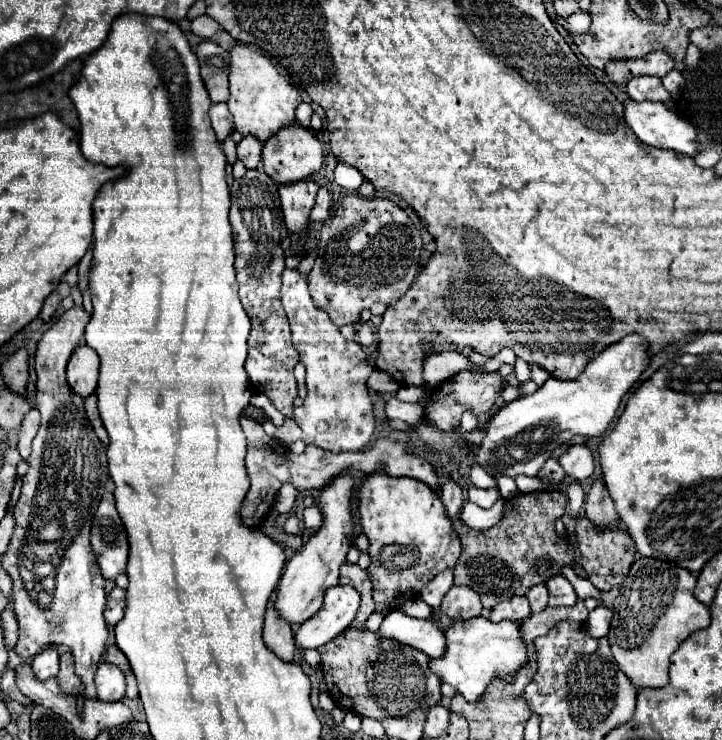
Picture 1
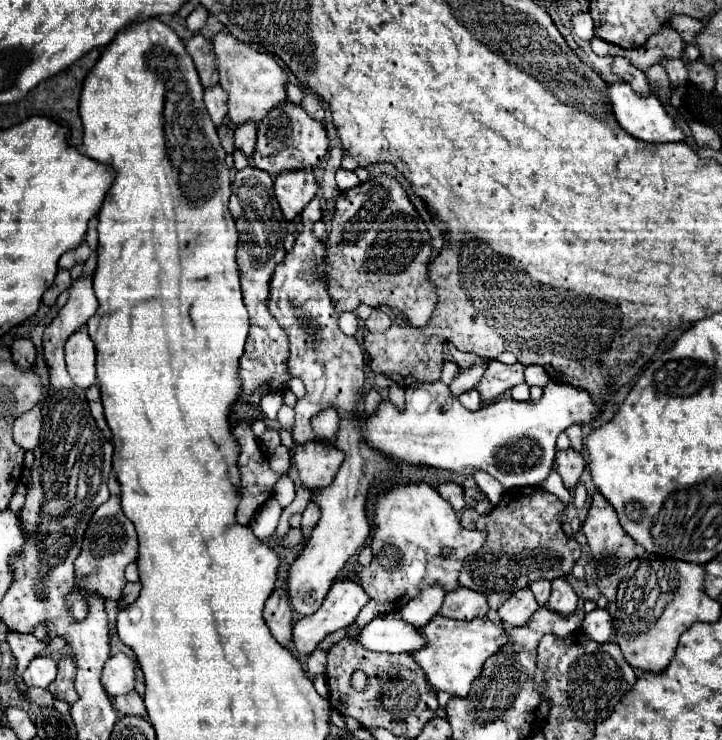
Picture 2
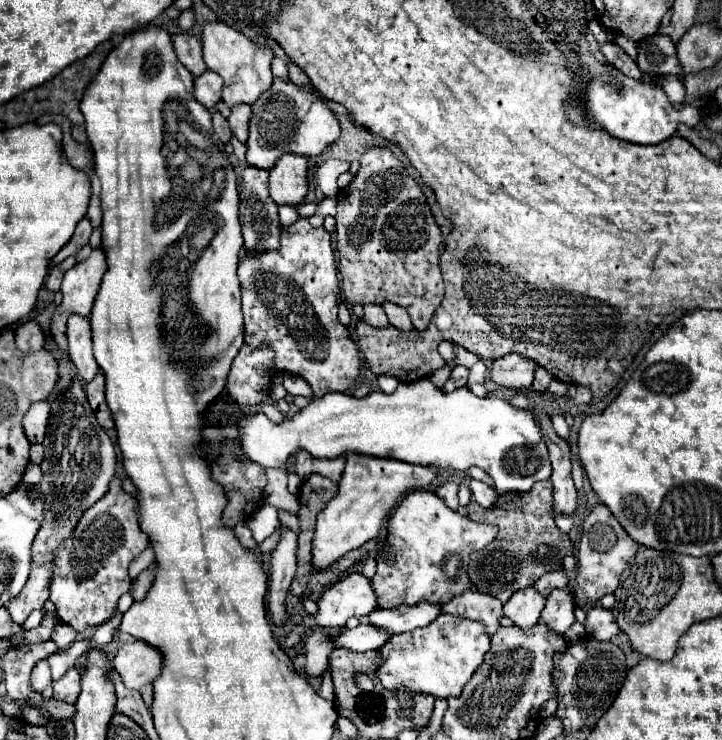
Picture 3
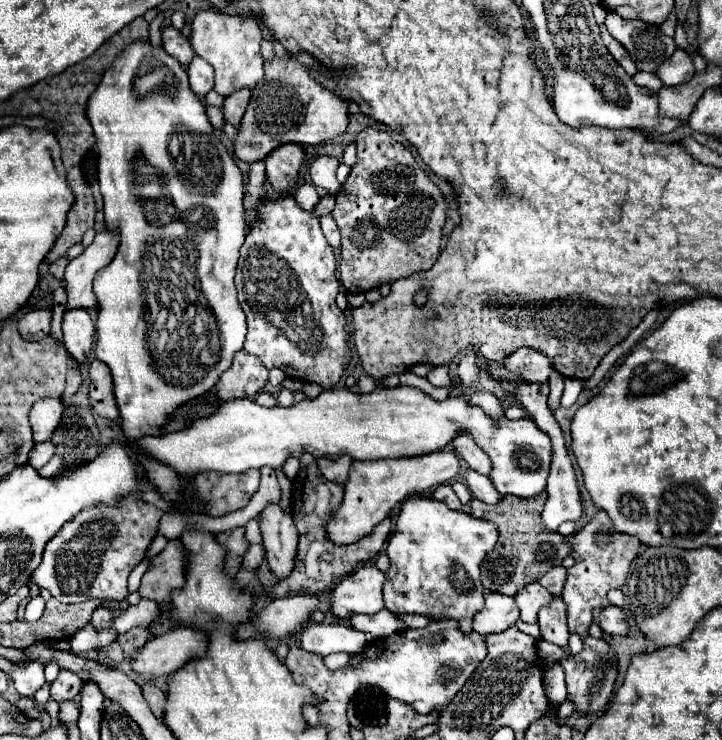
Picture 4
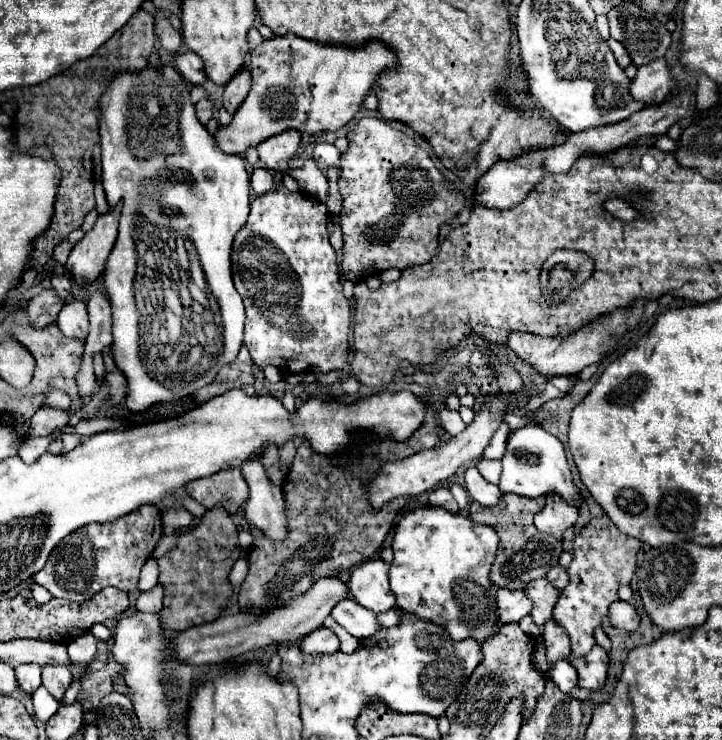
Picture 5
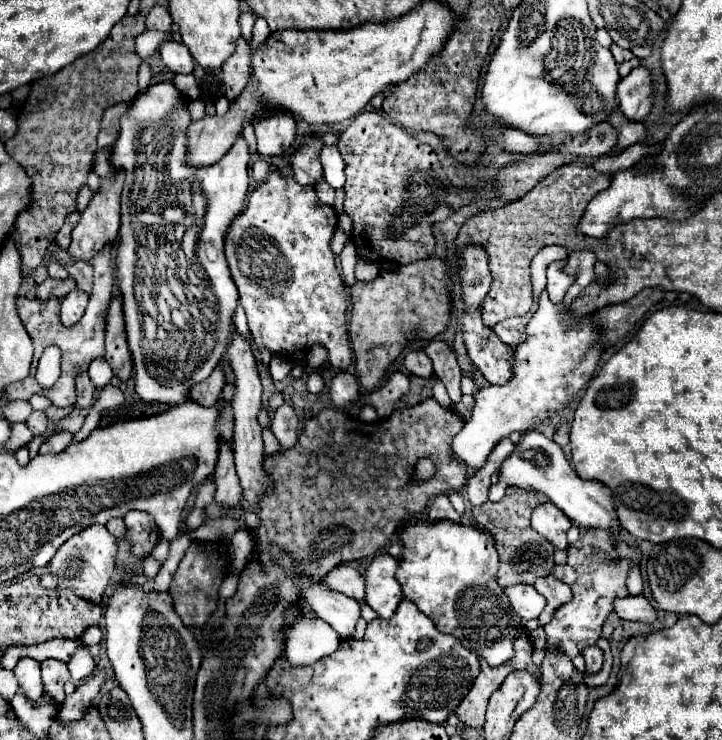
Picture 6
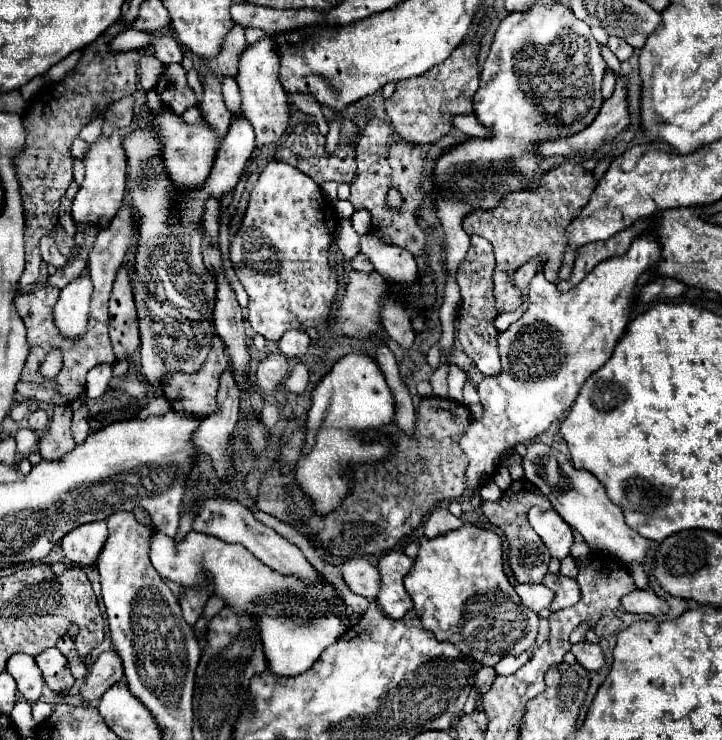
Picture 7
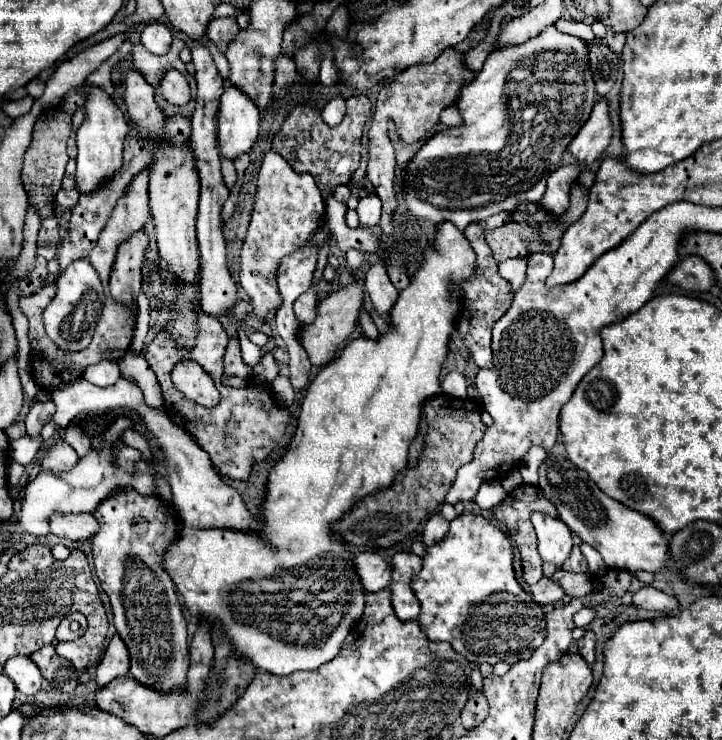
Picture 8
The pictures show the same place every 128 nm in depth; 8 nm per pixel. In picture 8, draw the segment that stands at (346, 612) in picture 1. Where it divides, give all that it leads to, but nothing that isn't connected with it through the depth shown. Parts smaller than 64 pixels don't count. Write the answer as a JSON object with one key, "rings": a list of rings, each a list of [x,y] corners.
{"rings":[[[400,552],[392,558],[392,606],[400,620],[416,620],[420,614],[420,602],[412,592],[412,580],[416,580],[422,568],[422,558],[412,552]]]}

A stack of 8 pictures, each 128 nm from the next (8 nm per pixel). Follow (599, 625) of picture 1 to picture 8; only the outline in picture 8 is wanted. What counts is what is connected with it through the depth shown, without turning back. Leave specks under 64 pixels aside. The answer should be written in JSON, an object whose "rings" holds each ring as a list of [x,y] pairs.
{"rings":[[[642,586],[634,594],[632,602],[644,610],[654,610],[654,612],[676,612],[680,608],[680,604],[674,596],[668,596],[652,586]]]}

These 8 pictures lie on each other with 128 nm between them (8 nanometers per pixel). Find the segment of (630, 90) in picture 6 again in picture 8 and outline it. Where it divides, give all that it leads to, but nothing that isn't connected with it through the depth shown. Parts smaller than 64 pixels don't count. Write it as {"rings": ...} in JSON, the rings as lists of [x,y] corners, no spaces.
{"rings":[[[598,100],[588,122],[580,128],[568,150],[574,154],[578,162],[592,164],[610,144],[612,138],[612,124],[608,116],[606,100]]]}

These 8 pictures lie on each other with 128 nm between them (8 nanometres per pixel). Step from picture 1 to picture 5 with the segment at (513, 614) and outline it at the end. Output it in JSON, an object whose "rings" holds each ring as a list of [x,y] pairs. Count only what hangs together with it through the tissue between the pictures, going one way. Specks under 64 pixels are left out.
{"rings":[[[538,578],[532,580],[526,588],[524,588],[526,596],[534,600],[534,610],[530,612],[532,620],[536,622],[536,626],[540,630],[544,630],[544,624],[548,622],[548,618],[552,616],[552,608],[556,604],[556,600],[560,598],[560,590],[552,588],[552,584],[548,584],[546,578]]]}

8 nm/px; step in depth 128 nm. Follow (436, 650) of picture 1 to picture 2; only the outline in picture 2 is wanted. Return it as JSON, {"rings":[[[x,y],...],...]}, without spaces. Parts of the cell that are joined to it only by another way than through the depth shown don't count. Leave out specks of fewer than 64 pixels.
{"rings":[[[396,612],[376,616],[360,630],[358,642],[366,650],[376,652],[412,652],[424,646],[420,632],[414,626],[406,624]]]}

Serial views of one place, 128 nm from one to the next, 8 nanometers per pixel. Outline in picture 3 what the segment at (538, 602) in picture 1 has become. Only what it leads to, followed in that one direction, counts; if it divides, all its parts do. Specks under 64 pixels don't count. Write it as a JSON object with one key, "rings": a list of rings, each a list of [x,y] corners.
{"rings":[[[558,570],[558,572],[548,572],[544,574],[536,584],[536,590],[542,594],[542,596],[548,596],[552,590],[556,588],[568,588],[568,576],[564,570]]]}

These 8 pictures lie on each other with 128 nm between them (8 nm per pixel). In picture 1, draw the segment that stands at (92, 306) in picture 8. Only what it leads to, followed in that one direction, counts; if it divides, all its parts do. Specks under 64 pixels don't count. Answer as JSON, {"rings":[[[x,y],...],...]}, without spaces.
{"rings":[[[78,344],[76,352],[72,352],[70,360],[68,360],[68,384],[72,386],[72,390],[80,396],[90,396],[96,390],[96,382],[98,382],[98,366],[100,360],[96,356],[96,352],[92,348],[88,348],[88,344]]]}

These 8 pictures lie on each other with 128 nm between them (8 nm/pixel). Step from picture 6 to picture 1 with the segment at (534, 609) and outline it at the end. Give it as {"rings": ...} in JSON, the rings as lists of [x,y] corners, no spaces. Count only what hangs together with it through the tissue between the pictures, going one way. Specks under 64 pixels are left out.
{"rings":[[[452,586],[440,604],[440,614],[452,620],[470,620],[474,616],[480,616],[480,612],[480,596],[468,586]]]}

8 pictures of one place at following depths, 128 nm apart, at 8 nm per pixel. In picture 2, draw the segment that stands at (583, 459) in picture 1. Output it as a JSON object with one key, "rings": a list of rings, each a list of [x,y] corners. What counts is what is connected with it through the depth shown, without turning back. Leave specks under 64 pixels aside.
{"rings":[[[558,450],[556,452],[556,470],[564,480],[564,486],[572,490],[572,486],[578,484],[578,478],[582,474],[584,460],[578,452],[574,450]]]}

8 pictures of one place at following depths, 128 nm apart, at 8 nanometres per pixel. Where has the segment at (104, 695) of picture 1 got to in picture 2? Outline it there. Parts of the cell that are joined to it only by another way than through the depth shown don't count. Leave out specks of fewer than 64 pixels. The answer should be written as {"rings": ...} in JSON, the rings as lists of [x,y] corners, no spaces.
{"rings":[[[130,650],[118,652],[106,662],[102,682],[104,682],[106,692],[112,698],[118,694],[132,692],[134,682],[136,682],[136,666],[138,666],[138,660],[136,660],[134,652],[130,652]]]}

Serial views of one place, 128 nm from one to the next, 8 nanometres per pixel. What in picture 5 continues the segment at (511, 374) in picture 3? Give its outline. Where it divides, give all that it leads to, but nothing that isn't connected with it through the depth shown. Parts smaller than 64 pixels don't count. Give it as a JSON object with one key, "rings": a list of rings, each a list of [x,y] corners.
{"rings":[[[640,298],[636,300],[632,306],[628,308],[618,308],[611,314],[602,316],[594,320],[588,326],[568,334],[568,336],[554,336],[554,338],[546,338],[546,336],[536,336],[530,332],[510,332],[508,336],[508,346],[524,360],[528,362],[536,372],[544,374],[544,376],[554,376],[554,374],[578,374],[582,372],[586,366],[600,362],[610,350],[614,350],[618,346],[618,342],[622,340],[624,334],[628,334],[630,330],[634,330],[642,316],[644,316],[644,308],[646,308],[646,300]]]}

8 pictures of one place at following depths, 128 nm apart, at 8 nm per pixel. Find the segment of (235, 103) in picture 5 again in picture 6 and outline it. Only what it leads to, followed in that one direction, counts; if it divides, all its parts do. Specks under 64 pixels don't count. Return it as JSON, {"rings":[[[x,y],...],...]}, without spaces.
{"rings":[[[240,36],[240,40],[236,40],[236,52],[222,64],[222,78],[226,86],[224,90],[230,100],[236,98],[248,86],[250,58],[252,58],[252,50],[248,42]]]}

